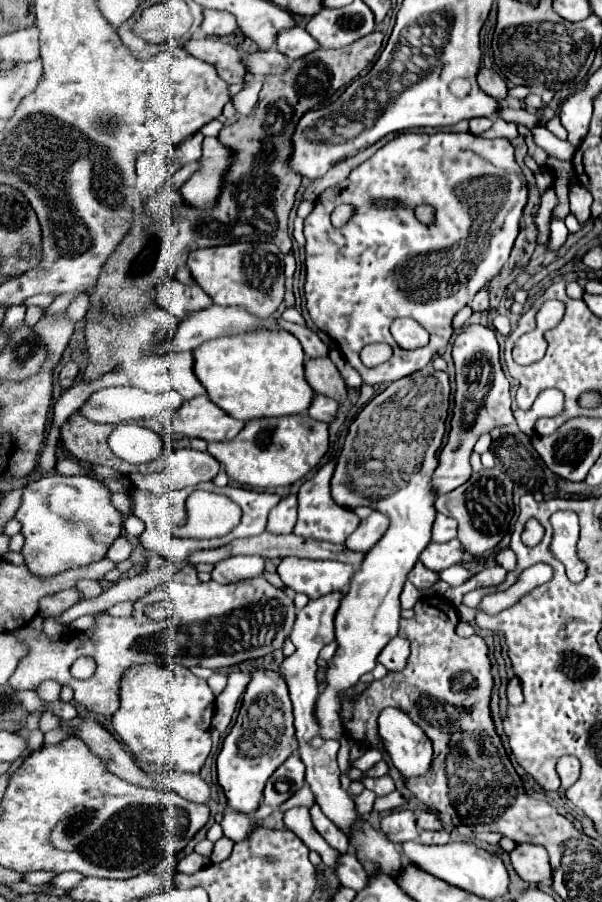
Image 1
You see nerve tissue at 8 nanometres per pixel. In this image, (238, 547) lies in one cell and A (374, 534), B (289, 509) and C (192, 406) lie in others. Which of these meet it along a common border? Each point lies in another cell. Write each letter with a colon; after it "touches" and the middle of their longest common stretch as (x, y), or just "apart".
A: touches (352, 549)
B: touches (278, 535)
C: apart

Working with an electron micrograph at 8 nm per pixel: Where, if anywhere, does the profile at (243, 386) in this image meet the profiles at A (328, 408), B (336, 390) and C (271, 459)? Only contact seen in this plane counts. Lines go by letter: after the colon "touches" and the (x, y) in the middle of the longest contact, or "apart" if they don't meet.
A: touches (311, 403)
B: touches (305, 378)
C: touches (275, 417)

